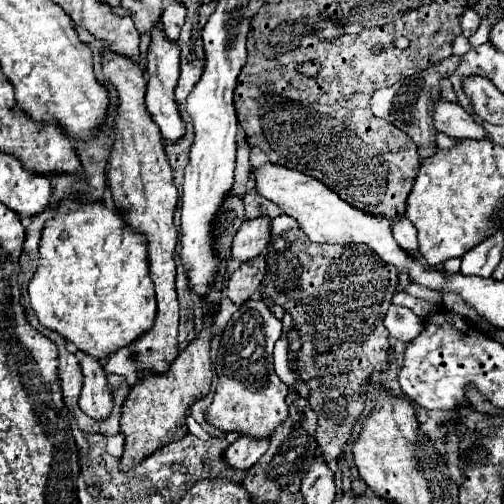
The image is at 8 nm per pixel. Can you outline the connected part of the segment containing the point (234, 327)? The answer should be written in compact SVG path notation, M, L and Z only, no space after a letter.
M250 298L238 306L238 310L226 324L222 338L220 338L220 352L216 356L218 384L216 384L214 400L206 410L208 424L220 428L222 432L236 430L240 434L252 434L256 438L262 438L262 436L270 436L276 424L280 424L280 420L288 416L288 404L286 404L288 386L274 372L274 356L272 356L274 344L280 338L282 338L282 322L270 312L268 304L262 298Z

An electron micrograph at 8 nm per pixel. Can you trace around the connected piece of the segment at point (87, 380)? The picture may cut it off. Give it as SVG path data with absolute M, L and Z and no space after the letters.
M82 352L80 366L84 372L80 408L88 416L100 420L100 418L108 416L108 412L112 412L112 398L110 398L110 390L108 390L106 372L104 372L100 360L96 360L94 356L90 356L86 352Z

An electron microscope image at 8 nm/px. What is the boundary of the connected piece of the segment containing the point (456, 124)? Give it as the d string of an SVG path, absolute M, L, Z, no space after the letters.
M438 100L432 110L434 128L452 138L486 138L484 128L480 128L474 118L456 102Z

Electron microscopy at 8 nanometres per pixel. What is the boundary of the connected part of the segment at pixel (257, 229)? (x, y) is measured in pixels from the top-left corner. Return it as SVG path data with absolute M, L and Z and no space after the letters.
M258 216L246 220L232 240L232 258L246 262L266 250L270 242L270 218Z

